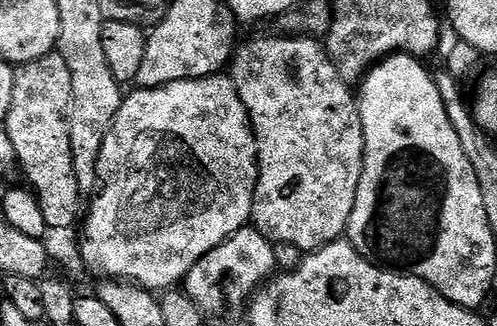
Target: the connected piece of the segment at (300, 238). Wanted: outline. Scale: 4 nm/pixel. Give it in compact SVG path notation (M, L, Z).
M256 38L235 51L230 77L256 137L260 175L252 201L251 225L273 244L285 242L311 252L341 241L358 196L364 167L364 129L358 98L338 76L327 49L315 38Z

